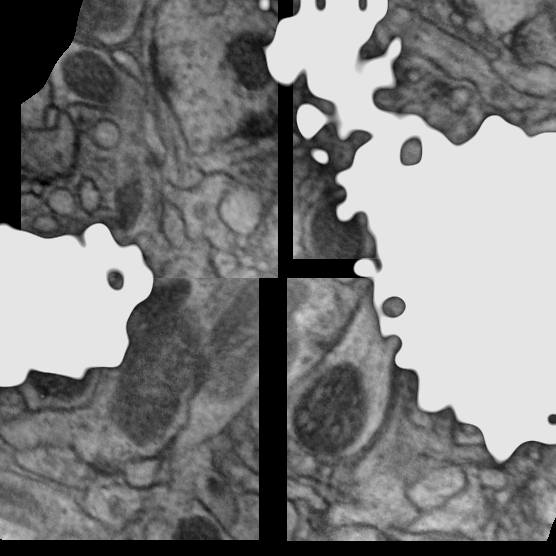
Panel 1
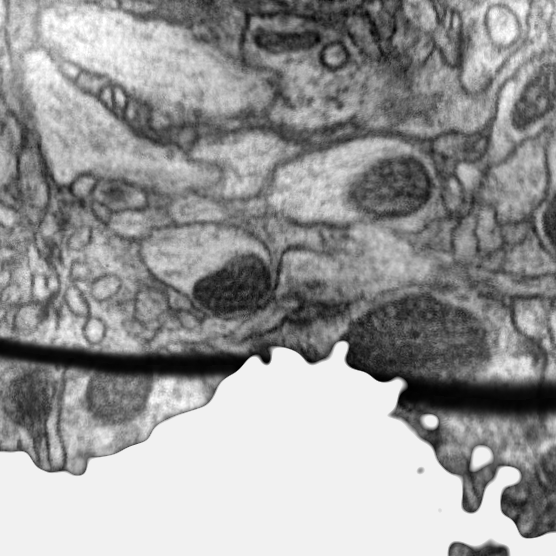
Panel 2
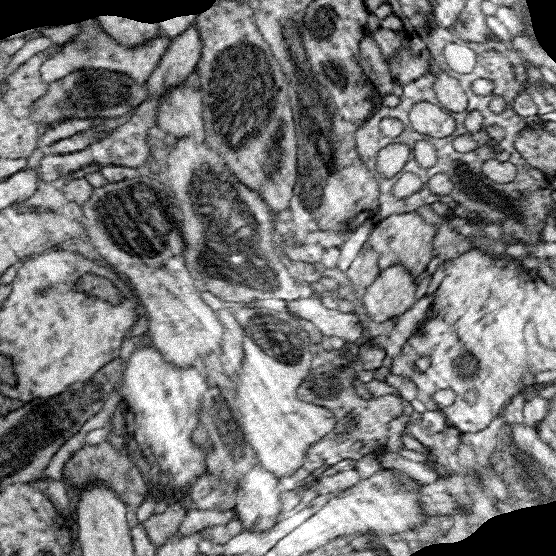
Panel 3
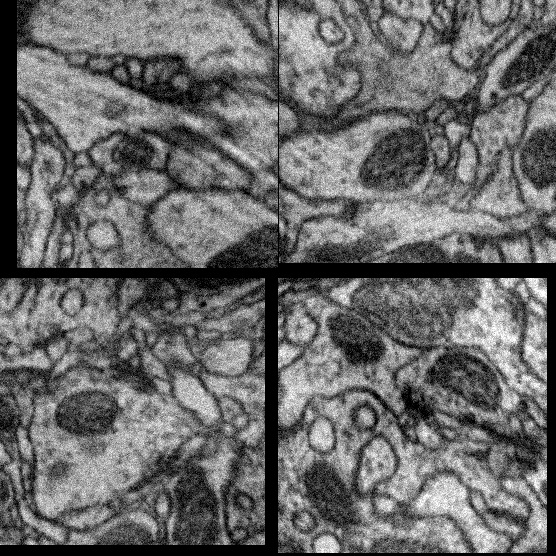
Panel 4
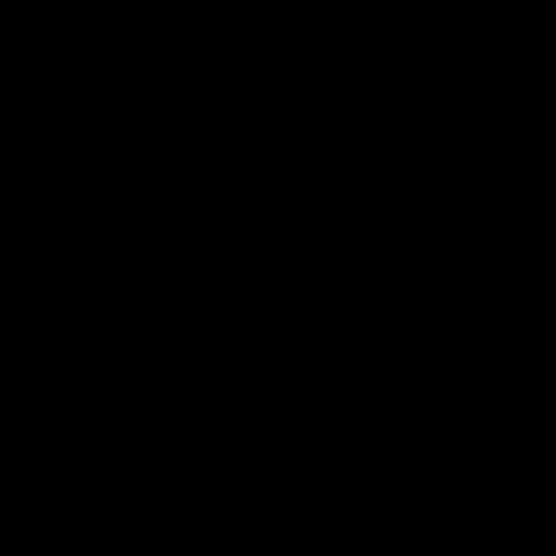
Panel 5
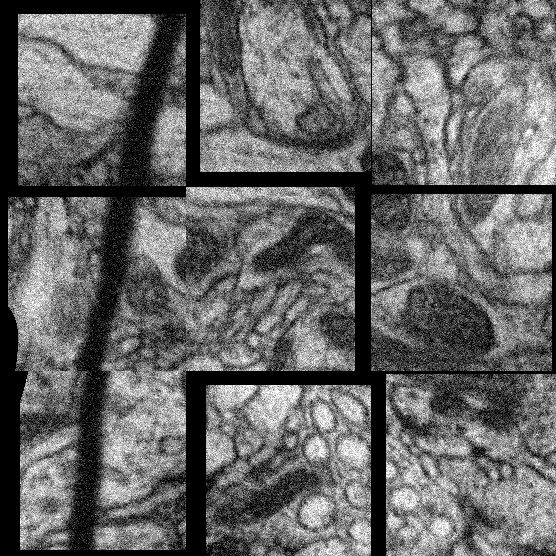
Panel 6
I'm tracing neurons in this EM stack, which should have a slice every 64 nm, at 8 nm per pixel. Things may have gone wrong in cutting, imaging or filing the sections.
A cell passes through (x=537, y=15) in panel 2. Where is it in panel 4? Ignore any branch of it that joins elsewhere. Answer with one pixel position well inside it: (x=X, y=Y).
(x=425, y=74)

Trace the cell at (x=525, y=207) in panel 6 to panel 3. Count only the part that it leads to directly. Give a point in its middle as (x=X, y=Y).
(x=59, y=32)

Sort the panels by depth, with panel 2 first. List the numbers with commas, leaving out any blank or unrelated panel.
2, 4, 1, 3, 6

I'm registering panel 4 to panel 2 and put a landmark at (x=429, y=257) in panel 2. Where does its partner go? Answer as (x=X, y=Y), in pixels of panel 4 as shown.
(x=432, y=210)

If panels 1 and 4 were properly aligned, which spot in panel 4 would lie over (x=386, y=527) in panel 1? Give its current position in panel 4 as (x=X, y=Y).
(x=445, y=46)

